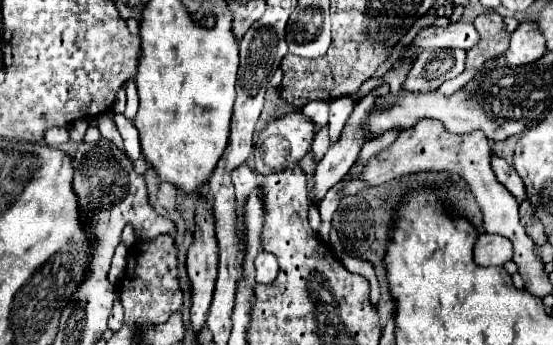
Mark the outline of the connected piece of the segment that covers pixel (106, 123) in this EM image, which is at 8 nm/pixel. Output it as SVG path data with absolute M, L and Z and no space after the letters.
M98 116L97 128L104 138L112 141L121 151L127 155L124 149L122 137L111 118L107 118L107 116L104 116L104 118L99 118Z

